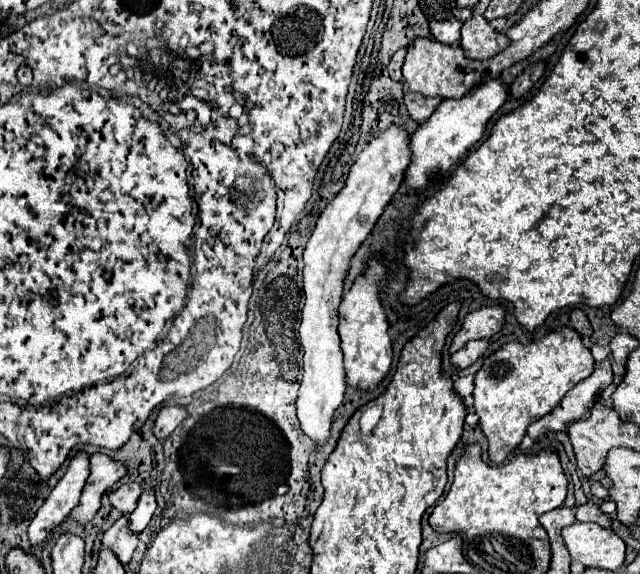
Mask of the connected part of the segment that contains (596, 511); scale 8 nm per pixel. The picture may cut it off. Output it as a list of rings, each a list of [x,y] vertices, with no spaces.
[[[586,502],[586,504],[582,504],[582,506],[576,508],[576,520],[578,520],[578,522],[596,522],[596,524],[600,524],[602,528],[610,528],[610,524],[612,524],[610,516],[604,514],[604,512],[602,512],[596,504],[592,504],[592,502]]]

